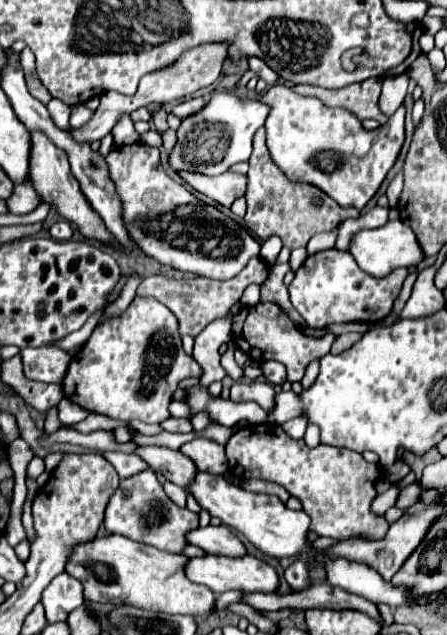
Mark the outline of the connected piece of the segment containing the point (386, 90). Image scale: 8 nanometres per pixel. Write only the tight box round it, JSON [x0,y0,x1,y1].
[381,74,409,116]

